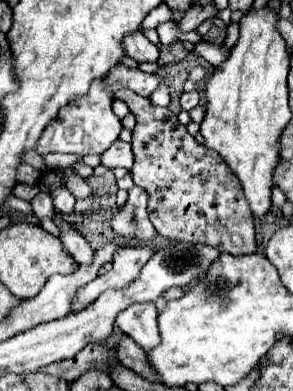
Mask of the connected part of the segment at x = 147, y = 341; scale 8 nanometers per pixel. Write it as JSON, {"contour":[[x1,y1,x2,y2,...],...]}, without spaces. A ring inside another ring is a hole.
{"contour":[[154,302,130,304,124,312,118,314,116,324,124,334,134,338,146,352,158,344,158,326,156,326,156,306]]}

